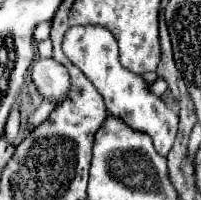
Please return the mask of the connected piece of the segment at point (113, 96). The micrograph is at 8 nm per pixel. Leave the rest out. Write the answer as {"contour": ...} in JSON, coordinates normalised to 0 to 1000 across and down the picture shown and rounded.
{"contour":[[[368,130],[328,160],[308,240],[318,240],[318,270],[438,380],[438,400],[507,470],[537,560],[557,580],[607,590],[647,640],[746,670],[776,760],[826,785],[886,660],[891,580],[786,480],[746,470],[736,420],[687,370],[627,350],[597,320],[587,220],[577,220],[567,170],[527,150],[517,130]]]}

